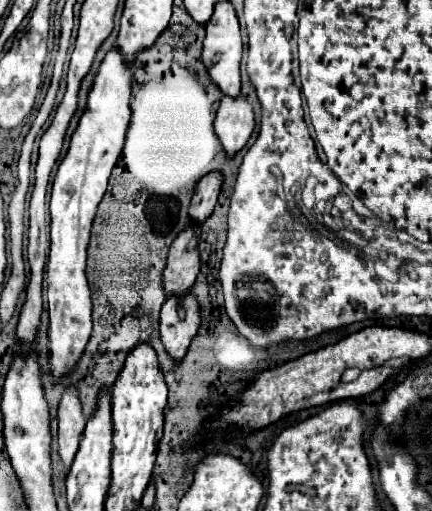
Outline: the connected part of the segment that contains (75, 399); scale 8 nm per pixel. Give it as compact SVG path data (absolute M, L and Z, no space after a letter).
M67 387L57 409L57 421L59 421L59 455L65 465L65 473L69 471L69 465L79 449L81 433L85 427L85 417L81 413L79 403L79 391L75 387Z

